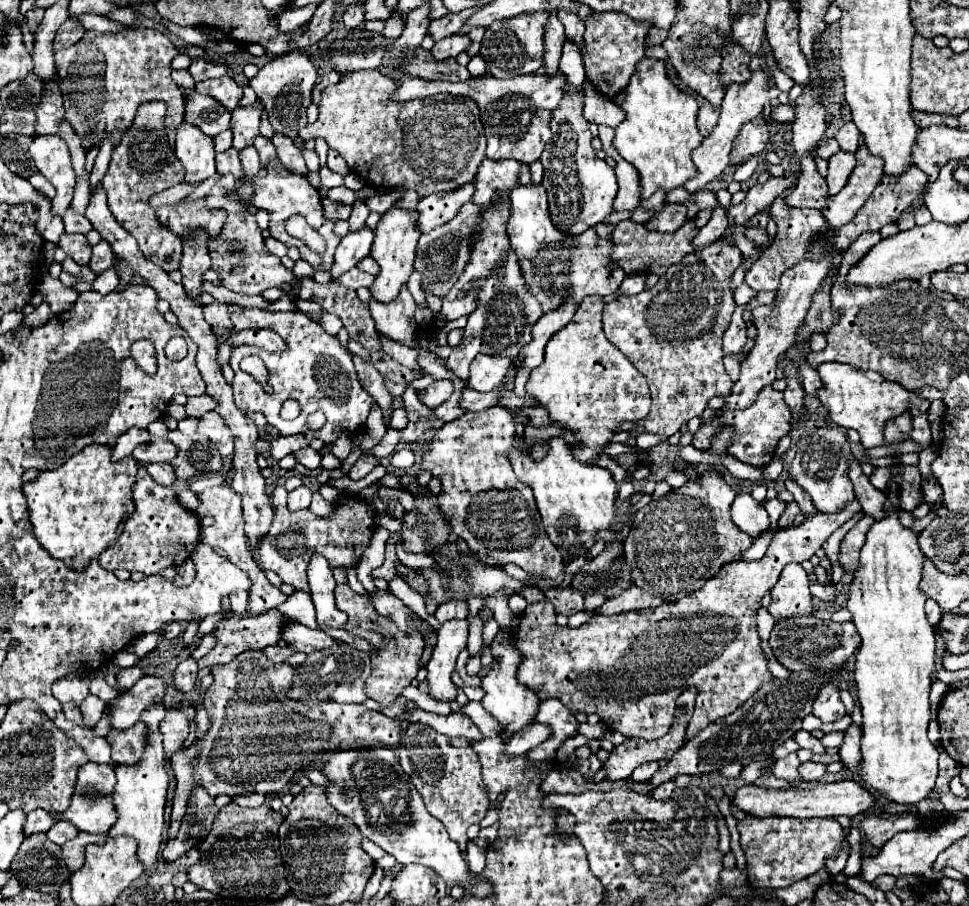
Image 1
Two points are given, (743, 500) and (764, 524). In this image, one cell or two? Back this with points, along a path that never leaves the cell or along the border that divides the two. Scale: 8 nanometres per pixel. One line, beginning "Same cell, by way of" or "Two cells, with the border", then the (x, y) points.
Same cell, by way of (753, 512)

